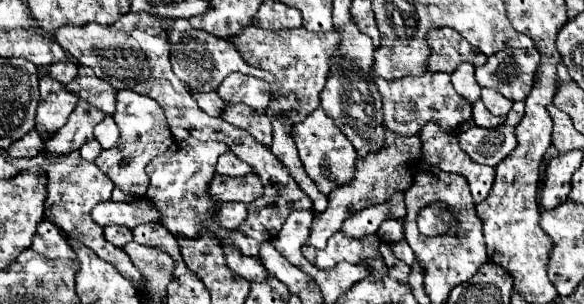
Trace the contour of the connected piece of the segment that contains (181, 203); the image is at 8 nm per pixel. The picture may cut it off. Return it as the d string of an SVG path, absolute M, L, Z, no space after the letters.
M194 137L186 141L174 141L166 153L154 157L146 165L146 173L150 177L150 187L146 191L146 199L160 213L160 223L174 235L182 235L188 239L196 239L202 229L210 231L222 245L234 247L238 253L246 257L258 257L258 241L242 235L236 229L226 229L218 225L218 207L220 201L210 199L210 181L214 179L218 157L228 151L226 143L218 141L198 141Z

